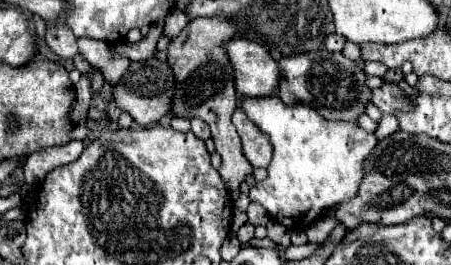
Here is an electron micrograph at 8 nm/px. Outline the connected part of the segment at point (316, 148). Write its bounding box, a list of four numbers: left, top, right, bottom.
[241,95,377,231]

